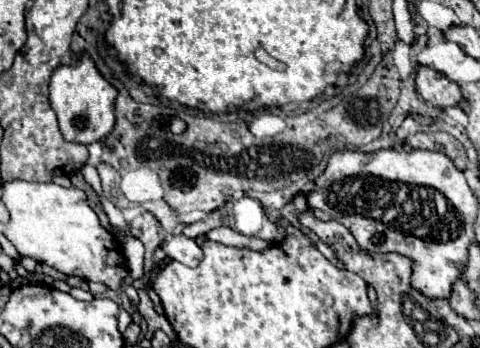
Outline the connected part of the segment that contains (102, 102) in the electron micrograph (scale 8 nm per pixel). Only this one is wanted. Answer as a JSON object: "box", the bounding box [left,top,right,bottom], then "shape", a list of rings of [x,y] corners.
{"box":[50,56,116,144],"shape":[[[82,56],[76,66],[60,66],[52,74],[50,82],[50,104],[58,116],[60,132],[66,142],[94,144],[108,138],[114,130],[114,98],[116,90],[98,74],[94,62]]]}

